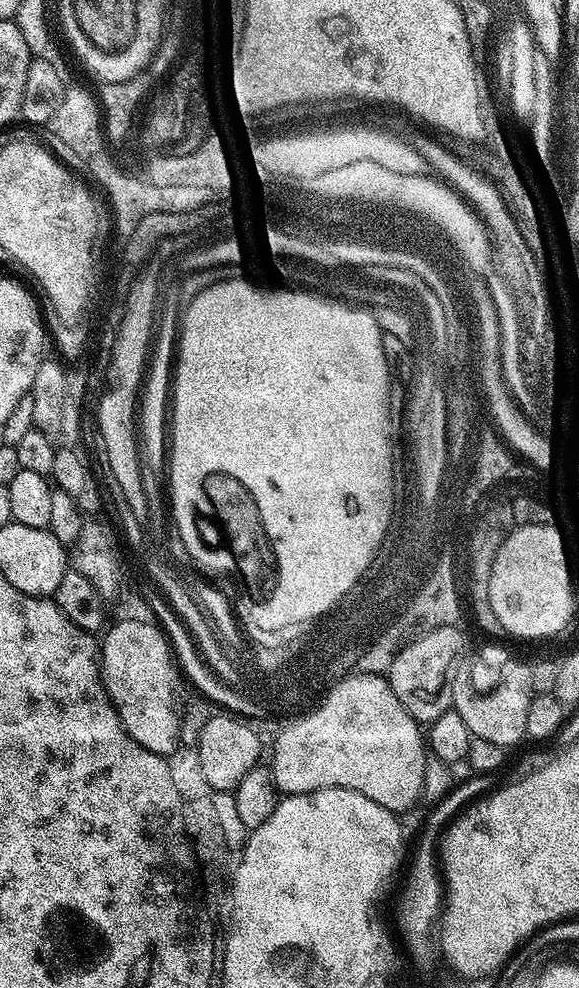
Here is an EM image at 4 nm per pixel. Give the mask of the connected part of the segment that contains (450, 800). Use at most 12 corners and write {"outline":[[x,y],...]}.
{"outline":[[470,776],[435,803],[414,854],[396,920],[407,957],[432,970],[441,950],[446,888],[443,831],[493,791]]}

